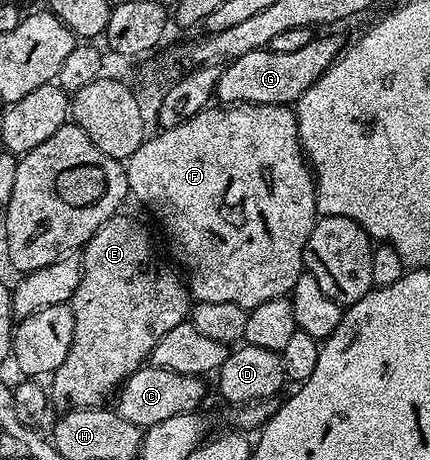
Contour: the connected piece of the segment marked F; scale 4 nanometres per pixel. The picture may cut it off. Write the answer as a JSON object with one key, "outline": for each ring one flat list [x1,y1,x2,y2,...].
{"outline":[[228,105,218,108,208,107,179,126,159,131,156,137,148,136,143,145,137,147,137,151,133,151,133,155,125,162,127,188,132,198,136,197,141,204,148,205,159,216,159,221,171,240,171,249,175,252,176,259,183,264,185,284,192,298,205,303,237,303,241,308,250,311,261,303,269,303,269,299,287,297,299,276,305,271,305,243,317,220,315,179,311,166,303,155,303,148,299,146,294,108,285,105]]}

